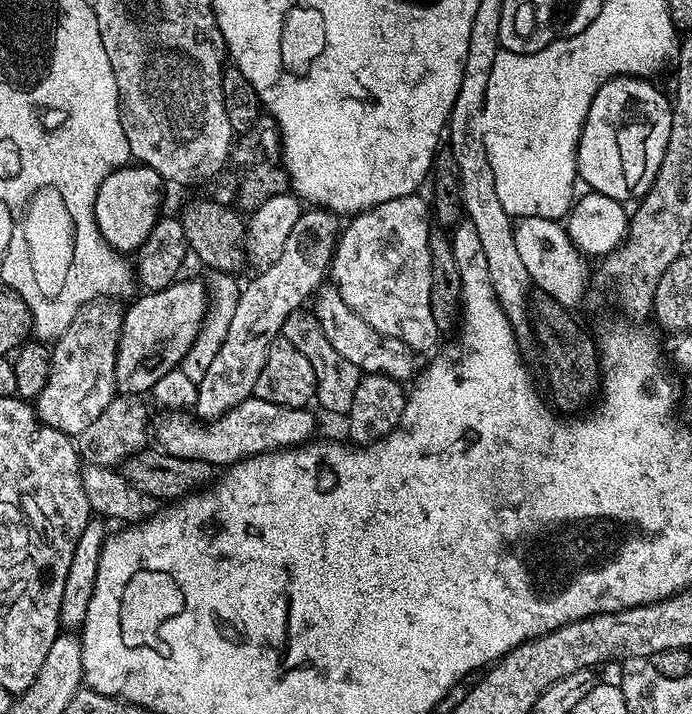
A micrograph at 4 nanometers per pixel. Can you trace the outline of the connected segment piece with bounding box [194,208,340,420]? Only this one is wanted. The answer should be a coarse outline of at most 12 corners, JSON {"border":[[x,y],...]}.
{"border":[[303,211],[241,287],[199,419],[252,396],[286,318],[325,281],[339,215]]}

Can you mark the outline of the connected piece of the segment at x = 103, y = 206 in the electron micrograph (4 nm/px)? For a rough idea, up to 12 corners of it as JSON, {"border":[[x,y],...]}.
{"border":[[139,162],[98,186],[94,218],[121,254],[162,216],[166,181]]}

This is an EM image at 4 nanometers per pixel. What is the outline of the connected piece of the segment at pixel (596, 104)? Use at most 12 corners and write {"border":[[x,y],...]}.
{"border":[[639,76],[594,94],[576,144],[591,191],[652,187],[672,125]]}

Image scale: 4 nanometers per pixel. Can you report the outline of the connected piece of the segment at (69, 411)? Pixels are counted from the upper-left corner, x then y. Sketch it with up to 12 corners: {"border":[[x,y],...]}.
{"border":[[93,300],[51,345],[34,411],[78,437],[117,395],[125,314]]}

